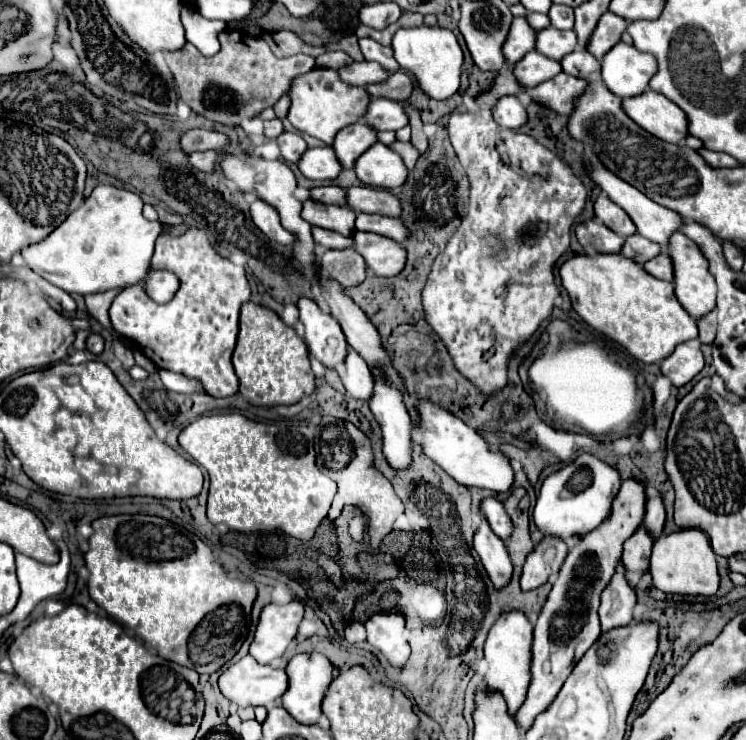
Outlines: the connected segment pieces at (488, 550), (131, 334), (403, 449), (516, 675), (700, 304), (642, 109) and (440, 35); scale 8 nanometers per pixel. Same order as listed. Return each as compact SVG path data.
M482 517L480 527L474 533L474 549L480 555L480 561L496 587L504 587L512 577L512 563L506 551L506 545L494 531L488 521Z
M196 227L180 237L166 237L166 233L160 233L152 261L156 269L170 269L180 279L176 295L170 303L158 305L146 295L142 285L126 287L110 307L112 329L132 339L158 369L168 369L200 381L202 391L212 397L234 395L238 391L238 377L230 357L236 345L240 307L250 299L244 267L236 267L218 255L206 233Z
M374 377L374 383L370 409L382 429L382 453L392 469L404 471L412 461L412 423L402 393L384 379Z
M518 609L504 611L492 625L484 645L484 659L488 661L488 673L484 679L490 689L496 689L504 695L510 715L514 715L522 705L522 701L526 699L526 691L530 685L530 659L532 659L530 651L532 651L532 623L528 621L526 613Z
M674 233L670 237L670 257L674 261L674 285L678 301L694 319L702 319L716 307L716 281L708 271L704 253L698 249L698 243L690 241L684 233Z
M652 89L644 91L642 95L624 99L622 105L630 119L634 119L642 129L662 141L680 143L690 135L686 113L682 113L678 105Z
M412 27L398 29L392 39L394 59L398 65L416 77L418 87L432 99L448 99L460 87L460 67L462 67L462 49L450 29L444 27Z

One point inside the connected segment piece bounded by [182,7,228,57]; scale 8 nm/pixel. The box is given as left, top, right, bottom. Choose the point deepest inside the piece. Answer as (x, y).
(202, 32)

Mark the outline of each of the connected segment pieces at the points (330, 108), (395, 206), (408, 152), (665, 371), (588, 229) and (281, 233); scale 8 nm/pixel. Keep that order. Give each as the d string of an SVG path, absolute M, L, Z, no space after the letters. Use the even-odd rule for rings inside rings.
M312 69L310 73L296 77L290 97L292 97L292 105L288 113L290 123L298 131L312 135L324 141L326 145L334 143L334 137L340 129L364 119L368 103L370 103L370 97L362 87L342 83L334 69Z
M350 187L346 189L348 193L348 207L354 211L364 211L364 213L378 213L386 217L398 217L402 213L400 199L382 189L372 189L372 187Z
M394 141L394 143L390 145L390 149L392 149L392 151L396 151L396 153L402 157L402 161L404 161L404 165L406 165L408 169L412 169L412 167L414 167L414 163L416 163L416 159L420 157L420 153L412 147L412 143Z
M680 343L670 357L662 363L662 375L672 381L674 387L682 387L692 381L704 369L704 355L700 347L692 343Z
M584 221L576 225L576 237L588 255L620 253L624 245L624 237L616 235L606 225L600 225L596 221Z
M256 199L252 205L250 205L250 213L252 213L252 221L256 223L256 227L270 239L282 243L282 245L292 245L296 241L296 237L286 231L280 223L280 217L278 217L278 211L262 201L262 199Z

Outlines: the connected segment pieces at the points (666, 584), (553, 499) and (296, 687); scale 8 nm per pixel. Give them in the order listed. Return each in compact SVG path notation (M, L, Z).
M680 529L670 535L658 537L652 547L648 571L652 575L654 587L664 593L714 595L720 583L716 555L708 543L708 537L698 529Z
M580 453L572 463L544 479L534 507L534 523L538 525L538 529L564 529L564 535L556 535L564 541L570 541L576 535L590 533L608 517L612 499L618 493L620 483L620 473L612 465L604 463L592 453Z
M300 653L290 659L286 665L286 675L288 675L288 689L282 695L282 707L288 709L288 713L298 721L298 723L316 723L318 717L322 715L322 699L326 695L328 685L334 679L334 667L332 663L322 655L322 653Z

